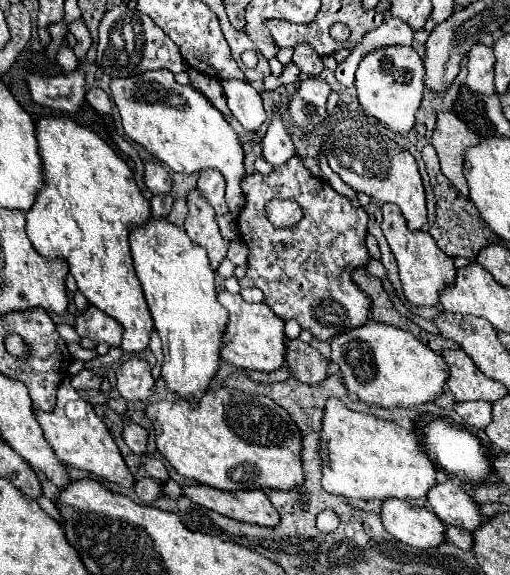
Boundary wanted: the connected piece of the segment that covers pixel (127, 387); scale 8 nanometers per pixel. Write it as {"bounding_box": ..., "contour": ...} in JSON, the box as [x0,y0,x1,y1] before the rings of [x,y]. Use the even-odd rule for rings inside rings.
{"bounding_box":[117,359,155,401],"contour":[[[129,359],[117,369],[117,391],[125,401],[149,401],[155,393],[155,379],[145,359]]]}

